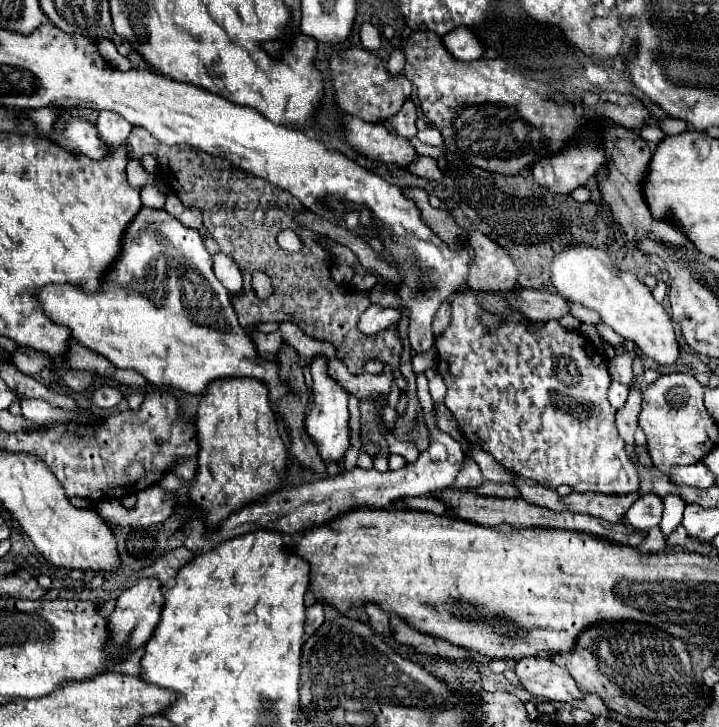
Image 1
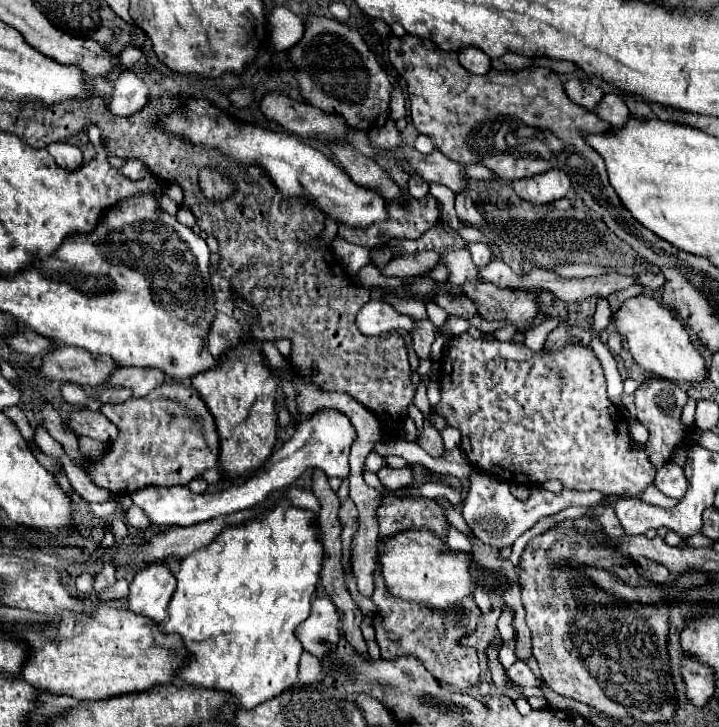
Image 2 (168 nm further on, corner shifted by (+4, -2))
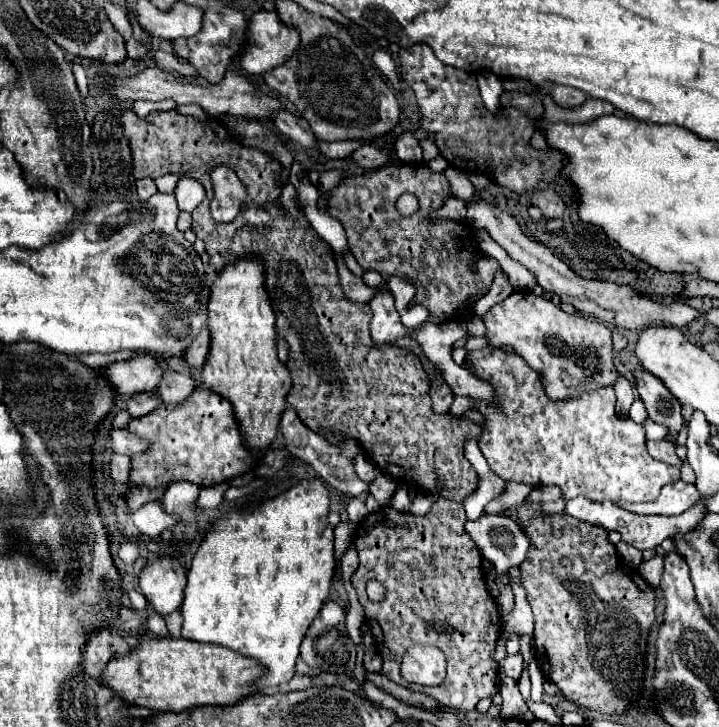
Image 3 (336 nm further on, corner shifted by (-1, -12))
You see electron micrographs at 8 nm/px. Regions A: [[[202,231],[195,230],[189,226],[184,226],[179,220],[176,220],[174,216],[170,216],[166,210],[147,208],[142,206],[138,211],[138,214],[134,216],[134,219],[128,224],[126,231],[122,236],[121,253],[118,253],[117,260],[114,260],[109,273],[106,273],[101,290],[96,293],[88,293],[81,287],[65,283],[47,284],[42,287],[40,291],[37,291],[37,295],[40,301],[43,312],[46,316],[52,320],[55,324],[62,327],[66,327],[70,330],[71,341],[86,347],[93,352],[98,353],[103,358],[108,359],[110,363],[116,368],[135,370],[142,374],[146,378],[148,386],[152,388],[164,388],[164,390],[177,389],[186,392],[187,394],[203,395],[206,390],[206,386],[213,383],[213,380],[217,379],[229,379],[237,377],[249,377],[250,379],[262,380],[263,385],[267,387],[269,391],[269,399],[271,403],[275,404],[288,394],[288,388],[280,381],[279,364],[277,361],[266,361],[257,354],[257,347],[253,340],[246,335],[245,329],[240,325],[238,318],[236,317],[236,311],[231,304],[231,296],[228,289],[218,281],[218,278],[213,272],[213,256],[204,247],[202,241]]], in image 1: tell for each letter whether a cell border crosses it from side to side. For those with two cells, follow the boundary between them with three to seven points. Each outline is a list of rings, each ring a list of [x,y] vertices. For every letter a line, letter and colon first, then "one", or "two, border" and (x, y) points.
A: one

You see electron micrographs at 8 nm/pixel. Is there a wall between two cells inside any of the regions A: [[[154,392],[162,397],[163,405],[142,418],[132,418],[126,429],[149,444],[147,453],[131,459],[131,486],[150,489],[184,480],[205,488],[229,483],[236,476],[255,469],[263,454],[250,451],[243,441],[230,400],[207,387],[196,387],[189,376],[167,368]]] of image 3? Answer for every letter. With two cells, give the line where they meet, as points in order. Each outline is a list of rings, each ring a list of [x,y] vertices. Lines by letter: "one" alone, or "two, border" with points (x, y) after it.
A: two, border (196, 387), (182, 401), (174, 404), (164, 403)

